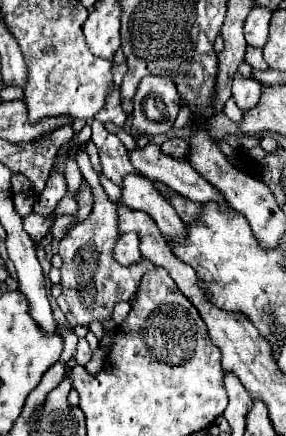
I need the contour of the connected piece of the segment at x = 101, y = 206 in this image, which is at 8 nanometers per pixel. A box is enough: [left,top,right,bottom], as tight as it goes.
[57,148,153,326]

